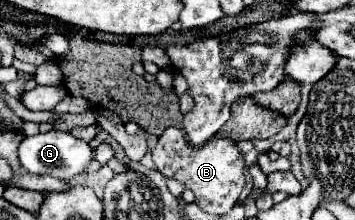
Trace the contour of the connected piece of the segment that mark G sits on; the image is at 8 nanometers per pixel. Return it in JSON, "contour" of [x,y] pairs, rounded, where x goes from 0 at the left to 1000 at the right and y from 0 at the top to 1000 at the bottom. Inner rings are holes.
{"contour":[[[146,586],[135,605],[107,605],[96,623],[73,623],[56,650],[51,714],[56,714],[62,759],[73,777],[85,777],[85,786],[141,795],[141,805],[163,805],[163,814],[197,823],[197,814],[242,786],[254,741],[270,723],[270,677],[248,641],[220,632],[203,605],[180,605],[180,595],[152,595]]]}

